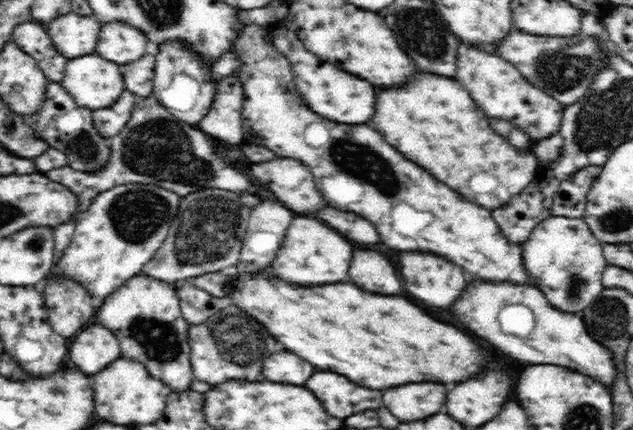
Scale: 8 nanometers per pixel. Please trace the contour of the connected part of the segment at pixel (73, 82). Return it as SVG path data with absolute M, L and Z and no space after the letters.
M96 52L70 60L61 84L66 88L70 97L75 100L78 107L92 112L100 108L109 108L120 99L122 92L126 92L122 72L118 68L118 64L112 62L112 60L106 60L106 57L100 56Z

